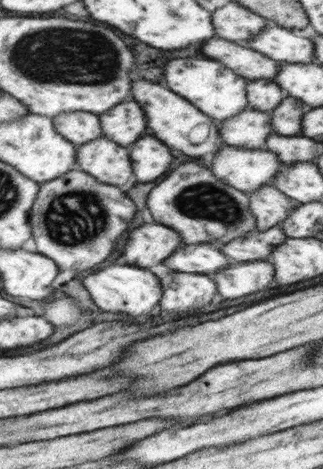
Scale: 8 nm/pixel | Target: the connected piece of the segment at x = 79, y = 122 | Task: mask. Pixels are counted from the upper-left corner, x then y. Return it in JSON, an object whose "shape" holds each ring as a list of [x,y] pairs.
{"shape":[[[64,112],[52,118],[56,129],[72,144],[86,144],[104,136],[100,116],[93,112]]]}

